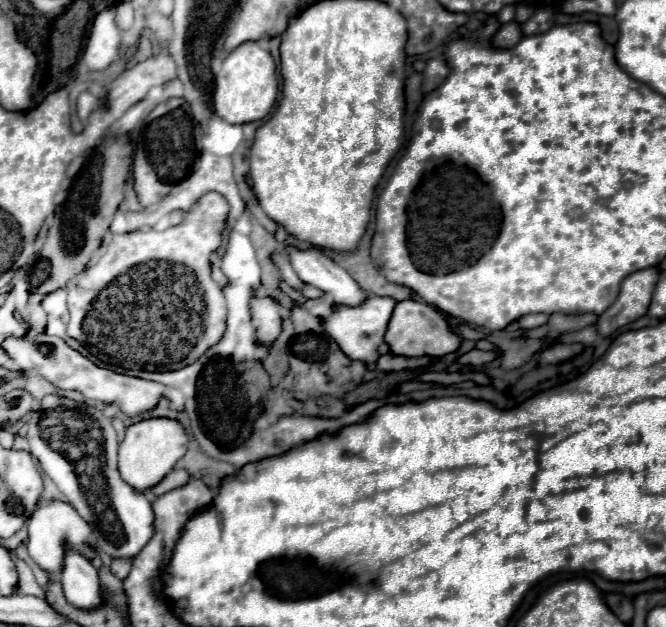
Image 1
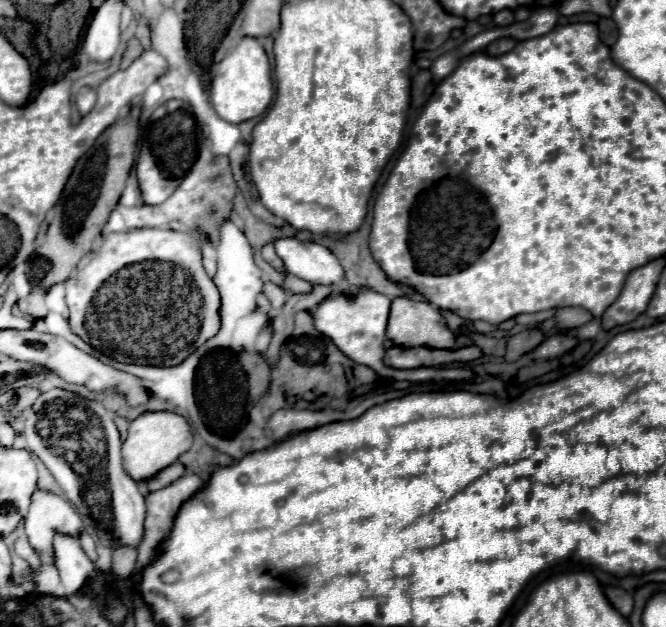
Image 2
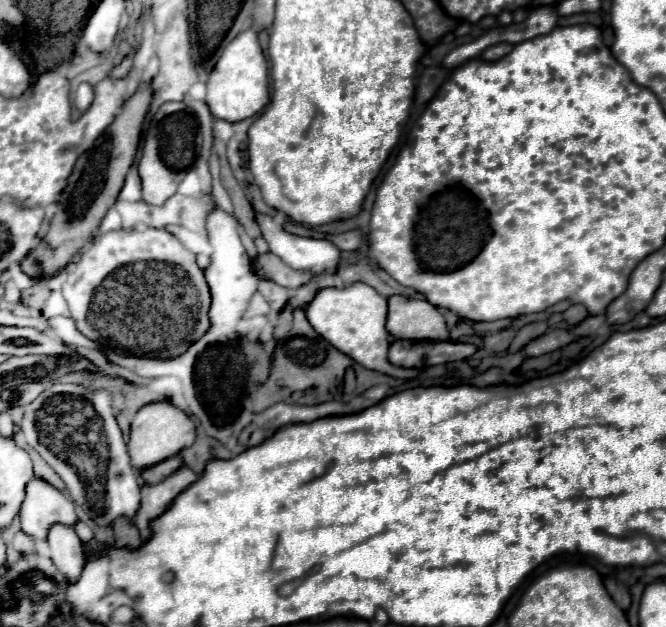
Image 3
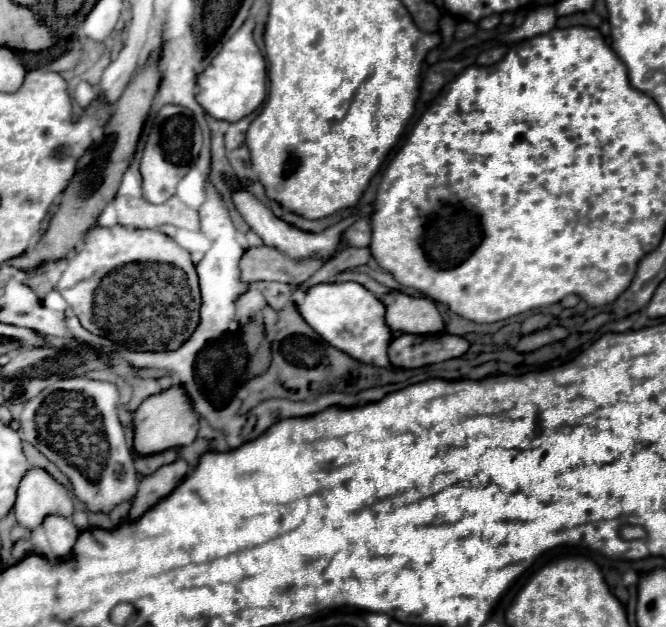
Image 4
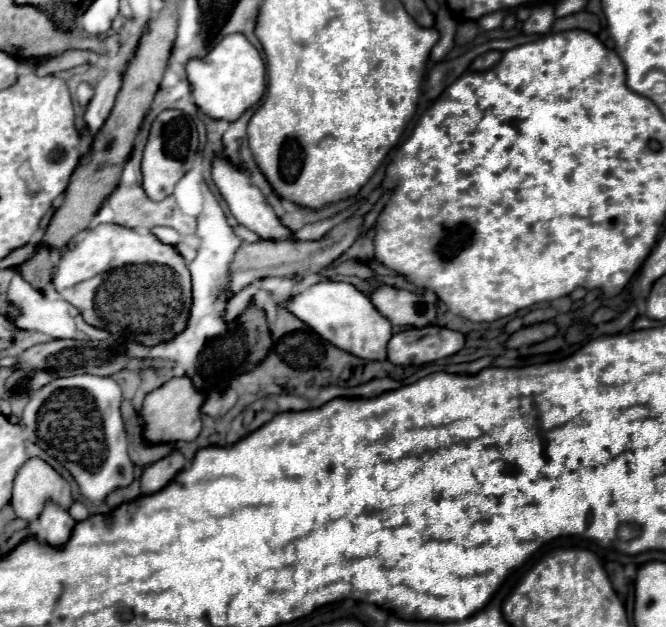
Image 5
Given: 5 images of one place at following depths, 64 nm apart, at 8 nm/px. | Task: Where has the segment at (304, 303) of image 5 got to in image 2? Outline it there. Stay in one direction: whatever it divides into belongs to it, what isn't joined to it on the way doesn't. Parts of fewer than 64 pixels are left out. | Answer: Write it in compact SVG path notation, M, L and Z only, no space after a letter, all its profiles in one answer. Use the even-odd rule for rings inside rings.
M360 288L354 292L354 296L346 298L344 294L334 296L324 300L318 310L312 314L316 320L316 328L332 338L332 342L354 362L364 364L372 368L376 374L384 378L394 378L394 380L410 380L410 382L426 382L426 380L448 380L457 382L462 380L476 380L477 375L467 367L457 368L420 368L420 370L394 370L388 368L382 358L384 358L384 340L386 340L386 322L388 322L388 312L390 312L392 300L384 294L378 294L368 288Z

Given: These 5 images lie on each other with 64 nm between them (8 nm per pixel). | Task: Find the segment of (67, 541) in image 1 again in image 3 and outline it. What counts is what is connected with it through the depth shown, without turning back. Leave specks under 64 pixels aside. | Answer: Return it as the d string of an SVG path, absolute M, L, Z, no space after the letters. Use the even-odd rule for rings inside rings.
M34 478L26 488L26 498L20 512L22 530L34 538L44 540L52 524L68 524L74 528L78 522L74 502L58 492L48 482Z

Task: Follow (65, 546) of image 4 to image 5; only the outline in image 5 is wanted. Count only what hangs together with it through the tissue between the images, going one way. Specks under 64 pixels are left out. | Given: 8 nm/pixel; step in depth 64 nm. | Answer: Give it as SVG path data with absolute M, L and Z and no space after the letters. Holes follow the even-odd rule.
M54 502L46 504L46 508L40 514L38 522L46 530L48 544L56 544L56 546L68 542L68 536L72 536L72 528L76 524L72 520L72 516L66 510L62 510L58 504L54 504Z

